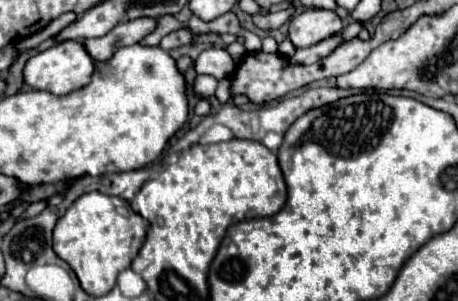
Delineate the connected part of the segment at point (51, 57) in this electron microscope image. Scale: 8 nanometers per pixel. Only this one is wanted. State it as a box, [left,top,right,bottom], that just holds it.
[24,40,94,94]

